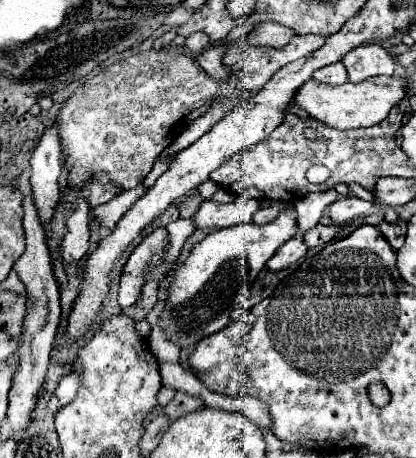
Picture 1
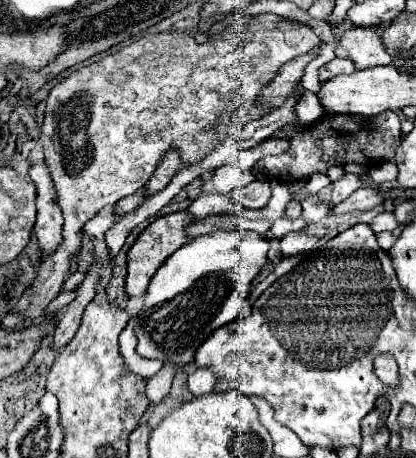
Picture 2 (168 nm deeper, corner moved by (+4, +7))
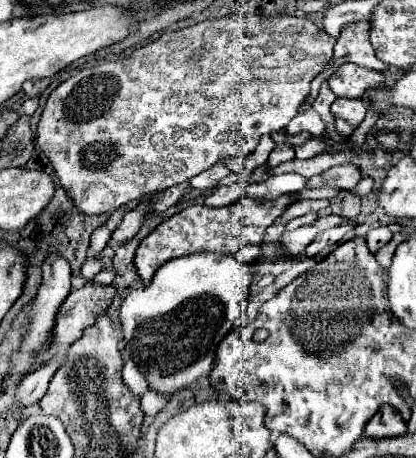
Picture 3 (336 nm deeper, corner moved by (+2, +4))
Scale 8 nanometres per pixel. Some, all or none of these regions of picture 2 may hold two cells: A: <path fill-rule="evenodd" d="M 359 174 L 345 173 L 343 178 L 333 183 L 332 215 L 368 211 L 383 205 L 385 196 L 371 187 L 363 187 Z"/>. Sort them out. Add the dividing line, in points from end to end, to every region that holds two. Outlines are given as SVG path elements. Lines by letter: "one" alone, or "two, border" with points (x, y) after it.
A: two, border (363, 187), (353, 191), (345, 199), (332, 206)

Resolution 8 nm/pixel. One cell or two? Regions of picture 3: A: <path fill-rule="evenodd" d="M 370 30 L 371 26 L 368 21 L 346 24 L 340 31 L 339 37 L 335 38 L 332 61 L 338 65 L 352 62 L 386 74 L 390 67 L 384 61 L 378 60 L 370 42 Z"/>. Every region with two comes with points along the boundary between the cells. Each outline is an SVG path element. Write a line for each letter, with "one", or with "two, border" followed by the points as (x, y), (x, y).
A: one

